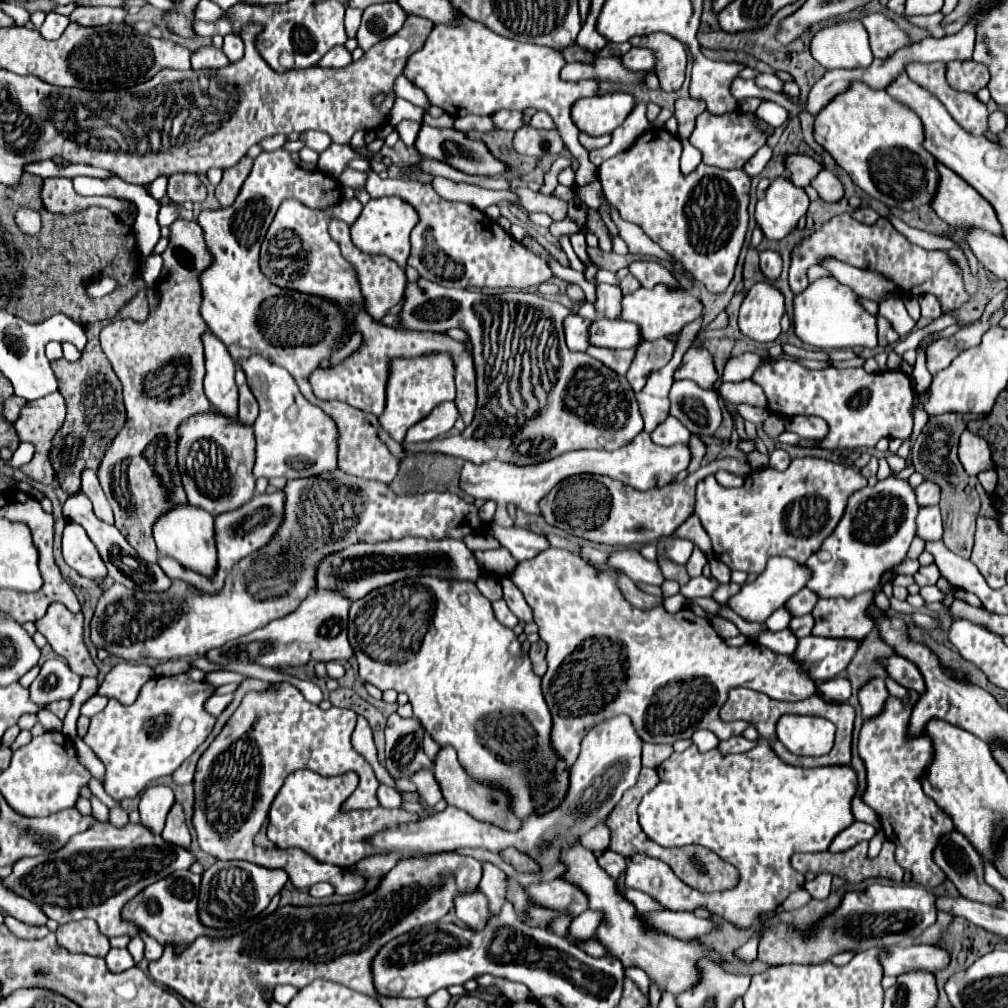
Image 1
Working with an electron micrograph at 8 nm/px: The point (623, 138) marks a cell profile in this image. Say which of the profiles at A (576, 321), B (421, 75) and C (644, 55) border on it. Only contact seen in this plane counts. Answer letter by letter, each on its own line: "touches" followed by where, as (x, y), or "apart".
A: apart
B: touches (590, 160)
C: apart

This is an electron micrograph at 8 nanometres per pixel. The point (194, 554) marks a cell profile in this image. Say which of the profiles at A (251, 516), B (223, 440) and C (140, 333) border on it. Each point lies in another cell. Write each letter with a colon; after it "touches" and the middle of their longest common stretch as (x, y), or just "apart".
A: touches (197, 571)
B: touches (201, 508)
C: touches (155, 523)

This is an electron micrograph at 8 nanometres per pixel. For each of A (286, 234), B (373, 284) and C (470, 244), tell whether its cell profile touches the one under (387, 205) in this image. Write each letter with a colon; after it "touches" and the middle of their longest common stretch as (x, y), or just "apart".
A: touches (357, 217)
B: touches (374, 254)
C: touches (416, 222)

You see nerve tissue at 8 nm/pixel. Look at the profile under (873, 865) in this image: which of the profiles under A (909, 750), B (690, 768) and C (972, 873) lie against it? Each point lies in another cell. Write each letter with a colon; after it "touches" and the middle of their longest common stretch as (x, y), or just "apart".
A: touches (894, 856)
B: touches (802, 852)
C: apart

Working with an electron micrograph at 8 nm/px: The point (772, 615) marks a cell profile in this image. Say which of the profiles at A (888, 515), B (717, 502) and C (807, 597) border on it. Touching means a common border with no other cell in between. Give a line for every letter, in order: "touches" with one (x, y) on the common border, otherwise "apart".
A: touches (810, 571)
B: touches (783, 556)
C: touches (790, 598)

